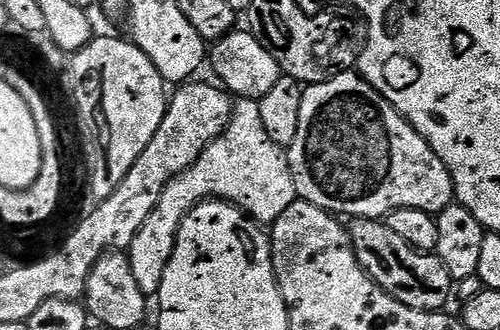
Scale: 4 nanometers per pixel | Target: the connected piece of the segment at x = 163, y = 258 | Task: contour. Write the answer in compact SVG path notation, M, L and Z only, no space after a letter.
M254 99L238 100L231 108L231 120L221 133L221 137L217 137L217 141L207 146L205 153L197 157L193 166L182 171L177 177L173 177L165 193L161 193L161 201L157 201L149 221L145 221L137 237L133 237L133 245L129 248L129 258L133 265L133 278L137 281L141 293L145 293L148 297L158 296L161 289L161 277L165 277L165 269L173 257L181 221L198 203L208 201L232 203L233 206L240 207L245 214L251 216L256 223L270 225L277 221L277 217L281 217L281 213L285 213L285 209L289 209L289 205L295 203L296 198L295 182L286 150L279 147L277 141L271 140L269 133L265 133L265 124L261 121L261 109L258 102Z

